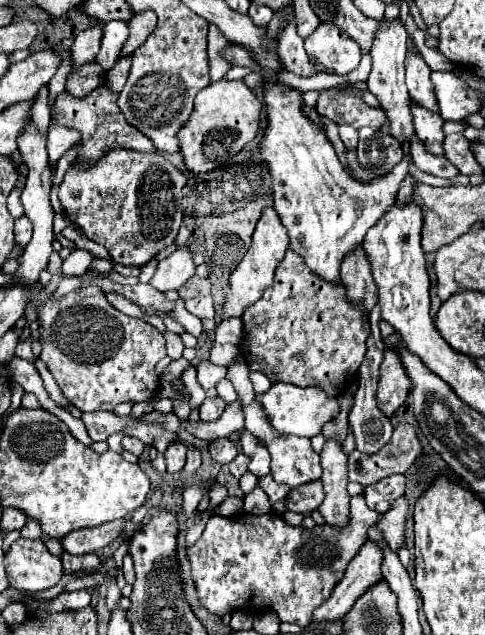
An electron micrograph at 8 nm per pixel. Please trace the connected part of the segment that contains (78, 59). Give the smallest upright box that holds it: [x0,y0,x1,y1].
[72,26,102,68]

